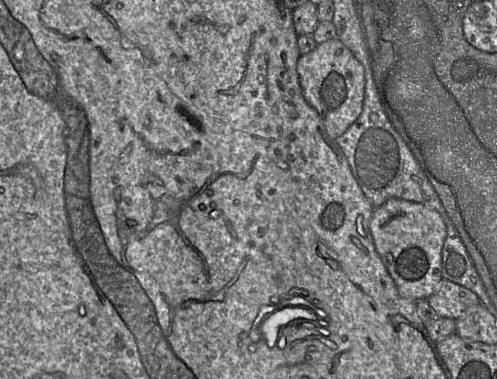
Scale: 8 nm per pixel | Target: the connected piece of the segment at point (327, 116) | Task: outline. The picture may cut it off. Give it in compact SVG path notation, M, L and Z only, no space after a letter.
M335 37L317 44L307 54L300 54L296 70L304 97L319 114L328 137L336 140L356 121L362 111L365 93L363 65Z

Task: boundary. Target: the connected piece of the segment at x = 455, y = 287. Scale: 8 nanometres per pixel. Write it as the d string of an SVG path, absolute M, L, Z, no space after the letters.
M444 279L427 300L437 318L454 320L469 315L481 304L479 297L470 289Z

